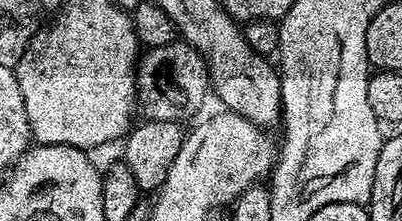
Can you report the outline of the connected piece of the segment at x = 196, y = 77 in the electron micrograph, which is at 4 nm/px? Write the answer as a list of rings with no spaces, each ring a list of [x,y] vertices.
[[[185,40],[172,44],[149,47],[139,57],[136,67],[138,83],[137,109],[147,122],[185,123],[185,118],[194,114],[194,109],[211,93],[210,73],[202,53]]]

